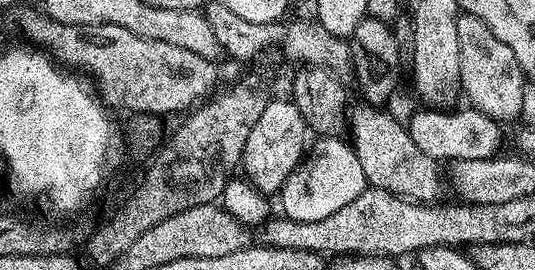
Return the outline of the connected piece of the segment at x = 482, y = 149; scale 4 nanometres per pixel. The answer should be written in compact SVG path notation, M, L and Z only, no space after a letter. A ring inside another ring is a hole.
M465 106L463 110L457 108L450 112L435 108L422 109L407 120L407 127L411 139L423 154L436 160L441 160L443 156L449 158L448 160L463 158L488 160L498 153L501 128L494 118L471 106ZM445 124L451 124L447 128L447 133L445 133Z

